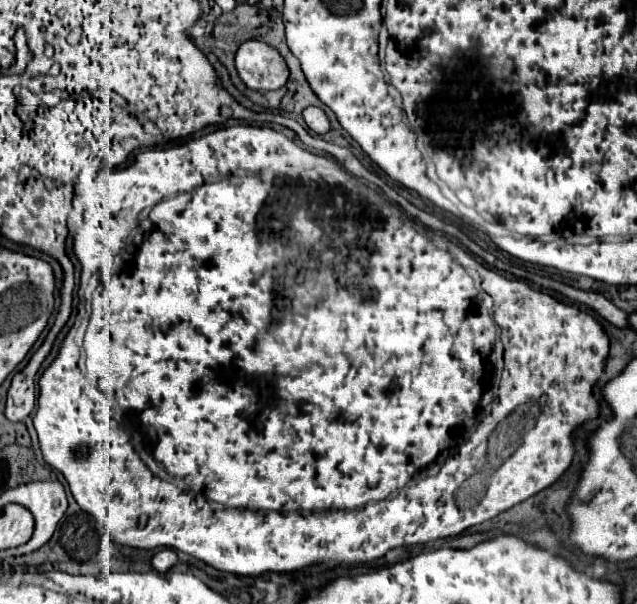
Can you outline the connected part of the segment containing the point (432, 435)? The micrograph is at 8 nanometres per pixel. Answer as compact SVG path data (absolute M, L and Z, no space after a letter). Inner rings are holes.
M233 125L233 127L227 127L227 129L219 129L219 131L213 131L213 133L209 133L209 135L203 135L203 137L197 137L197 139L191 139L191 141L187 141L187 143L183 143L183 145L175 145L175 147L157 147L157 149L147 149L147 151L143 151L143 153L139 153L139 155L137 155L137 159L135 159L135 163L133 163L133 165L129 165L129 167L125 167L125 169L119 169L119 171L117 171L117 173L113 173L113 189L117 189L117 193L121 193L121 201L117 201L117 209L125 209L125 213L139 213L139 215L141 215L141 213L143 213L143 211L145 211L145 209L149 209L149 213L147 213L147 217L145 217L145 219L143 219L143 221L139 221L139 225L137 225L137 227L139 227L139 229L133 229L133 231L135 231L135 235L131 235L131 237L129 237L129 239L127 239L127 247L125 247L125 251L123 251L123 253L121 253L121 255L119 255L119 257L117 257L117 259L119 259L119 261L117 261L117 263L119 263L119 271L117 271L117 273L115 273L115 275L111 275L111 277L105 277L105 279L103 279L103 285L105 285L105 289L107 289L107 301L109 301L109 307L107 307L107 315L109 315L109 331L111 331L111 337L113 337L113 335L115 335L115 345L113 345L113 349L115 349L115 353L113 353L113 349L111 349L111 353L109 353L109 355L107 355L107 361L105 361L105 365L101 365L101 371L95 371L95 373L93 373L93 375L91 375L91 371L89 371L89 351L87 351L87 377L93 377L93 381L95 381L95 385L97 385L97 387L101 387L101 389L103 389L103 391L105 391L105 393L107 393L107 395L109 395L109 397L111 397L111 399L113 399L113 401L115 401L115 405L119 405L119 407L121 407L121 411L125 411L125 413L123 413L123 419L127 419L127 427L131 427L131 425L135 425L135 427L133 427L133 429L127 429L127 427L125 427L125 425L123 425L123 421L121 421L121 417L115 417L115 405L113 405L113 401L111 401L111 399L109 399L109 397L105 397L105 395L103 395L103 393L101 393L101 389L97 389L97 387L93 387L93 385L91 385L91 391L89 391L89 393L85 393L85 395L83 395L83 375L81 375L81 371L79 371L79 367L77 367L77 359L75 359L75 355L79 355L79 347L77 347L77 343L75 343L75 341L73 341L73 333L69 333L69 335L67 335L67 339L65 339L65 341L63 341L63 345L61 345L61 351L59 351L59 355L57 355L57 359L55 359L55 361L53 361L53 363L51 363L51 365L49 365L49 367L47 367L47 369L45 369L45 373L43 373L43 375L41 375L41 379L39 379L39 387L41 387L41 395L39 395L39 407L37 407L37 413L35 413L35 417L33 417L33 423L35 423L35 429L37 429L37 433L39 433L39 443L41 443L41 451L43 451L43 459L45 459L45 461L47 461L47 463L49 463L49 465L51 465L51 467L53 467L53 469L57 469L57 471L61 471L61 473L63 473L63 477L65 477L65 479L67 479L67 483L69 483L69 489L71 489L71 493L73 493L73 499L75 499L75 501L77 501L77 505L79 505L79 507L81 507L81 509L83 509L83 511L85 511L85 513L89 513L89 515L93 515L93 517L95 517L95 519L97 519L97 521L101 521L101 523L103 523L103 525L105 525L105 527L107 527L107 531L109 531L109 535L111 535L111 537L113 537L113 541L115 541L115 543L119 543L119 545L127 545L127 547L135 547L135 549L157 549L157 547L171 547L171 549L179 549L179 551L183 551L183 553L187 553L187 555L193 555L193 557L195 557L195 559L199 559L199 561L203 561L203 563L207 563L207 565L211 565L211 567L215 567L215 569L219 569L219 571L227 571L227 573L235 573L235 575L263 575L263 574L265 574L265 573L268 573L268 572L277 572L277 573L282 573L282 572L291 572L291 571L292 571L292 572L295 572L295 571L297 571L297 569L305 569L305 567L311 567L311 565L319 565L319 563L331 563L331 561L337 561L337 563L343 563L343 561L345 561L345 563L361 563L361 561L373 561L373 559L379 559L379 557L383 557L383 555L385 555L385 553L387 553L387 551L389 551L389 549L395 549L395 547L405 547L405 545L419 545L419 543L427 543L427 541L435 541L435 539L443 539L443 537L451 537L451 535L459 535L459 533L461 533L461 531L465 531L465 529L469 529L469 527L473 527L473 525L479 525L479 523L483 523L483 521L487 521L487 519L493 519L493 517L495 517L495 515L499 515L499 513L503 513L503 511L507 511L507 509L511 509L511 507L513 507L513 505L517 505L517 503L521 503L521 501L525 501L525 499L529 499L529 497L533 497L533 495L537 495L537 493L539 493L539 491L543 491L543 489L547 489L547 487L549 487L549 485L553 485L553 483L555 483L555 481L557 481L557 479L559 479L559 477L561 477L561 473L563 473L563 471L565 471L565 469L567 469L567 467L569 467L569 465L571 465L571 459L573 459L573 443L571 443L571 433L573 433L573 429L575 429L575 427L577 427L577 425L579 425L579 423L585 423L585 421L589 421L589 419L595 419L595 417L597 417L597 415L599 415L599 405L597 405L597 401L595 401L595 399L593 399L593 385L595 385L595 381L597 381L597 379L599 379L599 375L601 375L601 373L603 373L603 367L605 367L605 359L607 359L607 353L609 353L609 339L607 339L607 335L605 335L605 331L603 331L603 329L601 329L601 325L599 325L599 323L597 323L597 321L595 321L595 317L591 317L591 315L587 315L587 313L583 313L583 311L579 311L579 309L577 309L577 307L575 307L575 305L565 305L565 303L561 303L561 301L557 301L557 299L553 299L553 297L551 297L551 295L547 295L547 293L541 293L541 291L535 291L535 289L531 289L531 287L529 287L529 285L527 285L527 283L519 283L519 281L517 281L517 279L507 279L507 277L503 277L503 275L501 275L501 274L500 274L500 273L499 273L499 272L498 272L498 271L495 271L495 270L493 270L493 269L492 269L492 271L491 271L491 269L488 269L488 268L487 268L487 267L483 267L483 265L482 265L482 264L481 264L481 263L479 263L479 262L478 262L478 261L477 261L477 260L476 260L476 259L475 259L475 258L474 258L474 257L473 257L473 256L472 256L472 255L471 255L471 254L470 254L470 253L469 253L469 252L468 252L468 251L467 251L467 250L466 250L466 249L465 249L465 248L464 248L464 247L462 247L462 246L461 246L461 245L455 245L455 243L451 243L451 241L449 241L449 240L448 240L448 239L447 239L447 238L446 238L446 237L443 237L443 238L441 238L441 239L433 239L433 240L431 240L431 239L429 239L429 238L428 238L428 237L427 237L427 235L426 235L426 233L425 233L425 227L417 227L417 226L418 226L418 225L417 225L417 224L415 224L415 222L414 222L414 219L413 219L413 218L412 218L412 217L410 217L410 216L408 216L408 215L407 215L407 214L406 214L406 213L405 213L405 212L403 212L403 211L402 211L402 210L399 210L399 209L395 209L395 207L393 207L393 203L389 203L389 201L387 201L387 199L385 199L385 197L383 197L383 195L379 195L379 193L377 193L377 189L369 189L369 187L367 187L367 185L365 185L365 183L363 183L363 181L361 181L361 179L357 179L357 177L351 177L351 175L349 175L349 173L345 173L345 171L343 171L343 167L341 167L341 165L339 165L339 164L338 164L338 163L337 163L337 162L336 162L336 161L335 161L335 160L334 160L334 159L332 159L332 158L331 158L331 157L329 157L329 156L320 156L320 155L316 155L316 154L313 154L313 153L311 153L311 152L307 152L307 151L305 151L305 150L303 150L303 149L302 149L302 148L301 148L301 147L300 147L300 146L299 146L299 145L298 145L298 144L297 144L297 143L296 143L296 142L295 142L295 141L294 141L294 140L291 140L291 139L289 139L289 138L287 138L287 137L286 137L286 136L285 136L285 135L283 135L283 134L282 134L282 133L277 133L277 131L275 131L275 129L271 129L271 127L259 127L259 125ZM496 343L500 343L500 344L498 344L498 345L499 345L499 346L498 346L498 347L500 347L500 348L497 348L497 349L499 349L499 350L500 350L500 351L501 351L501 345L502 345L502 348L503 348L503 354L491 354L491 353L493 353L493 348L494 348L494 347L495 347L495 345L496 345ZM502 370L503 370L503 377L501 377L501 385L499 385L499 393L497 393L497 399L495 399L495 401L493 401L493 409L491 409L491 413L489 413L489 415L487 415L487 417L483 417L483 421L481 421L481 423L479 423L479 425L477 425L477 429L473 429L473 427L475 427L475 419L477 419L477 413L479 413L479 409L481 409L481 408L483 408L483 407L485 407L485 406L487 406L487 405L489 405L489 404L490 404L490 403L491 403L491 402L492 402L492 395L493 395L493 394L492 394L492 391L491 391L491 389L489 389L489 388L490 388L490 386L489 386L489 379L490 379L490 378L492 378L492 376L493 376L493 375L494 375L494 372L497 372L497 371L502 371ZM529 403L533 403L533 405L539 405L539 409L541 409L541 415L539 415L539 417L535 417L535 413L531 413L531 411L529 411L529 409L527 409L527 407L519 407L519 405L529 405ZM521 417L535 417L535 421L533 421L533 429L529 429L529 431L527 431L527 433L523 433L523 439L519 439L519 441L521 441L521 445L519 445L519 447L517 447L517 449L515 449L515 451L513 451L513 453L511 453L511 455L509 455L509 457L507 457L507 459L503 459L503 461L501 461L501 463L499 463L499 465L497 465L497 467L493 467L493 465L491 465L491 463L489 463L489 461L493 461L493 459L491 459L491 457L493 457L493 455L491 455L491 453L497 453L497 451L499 451L499 449L497 449L497 447L501 447L501 449L503 449L503 445L511 445L511 439L509 439L509 433L515 433L515 423L517 423L517 421L521 421ZM431 465L435 465L435 467L439 467L439 471L437 471L437 473L433 473L433 479L431 479L431 477L429 477L429 473L427 473L427 469L429 469L429 467L431 467ZM159 471L163 471L163 473L167 473L167 475L171 475L171 479L183 479L183 481L179 481L179 482L178 482L178 484L180 484L180 485L174 485L174 484L172 484L172 481L169 481L169 482L167 482L167 481L164 481L164 482L163 482L163 484L165 484L165 486L163 486L163 487L165 487L165 488L164 488L164 489L157 489L157 475L159 475ZM479 473L483 473L483 479L481 479L481 481L473 481L473 477L475 477L475 475L479 475ZM459 489L463 489L463 499L459 499L459 497L457 497L457 493L459 493Z

